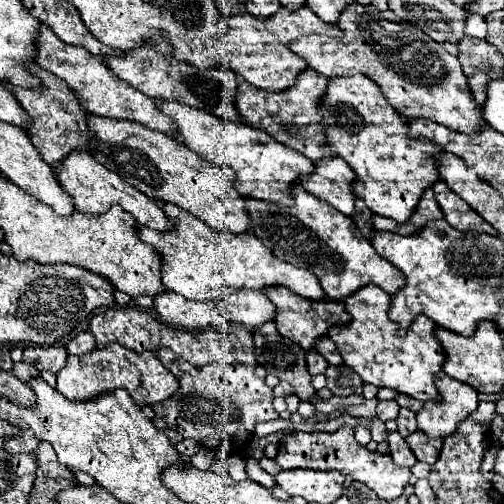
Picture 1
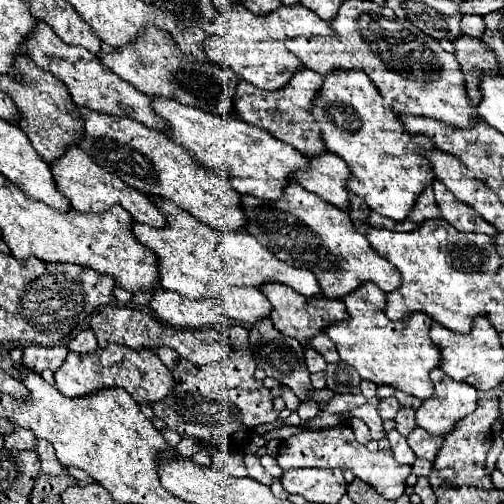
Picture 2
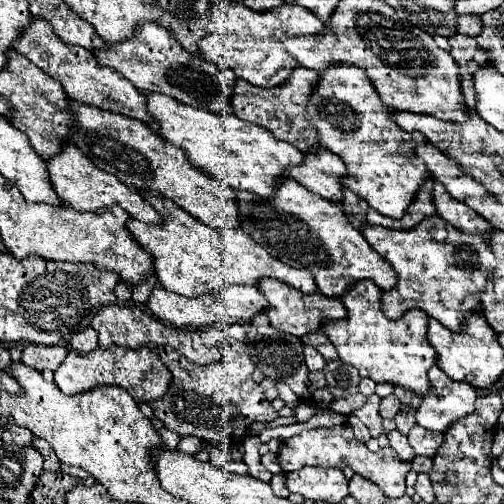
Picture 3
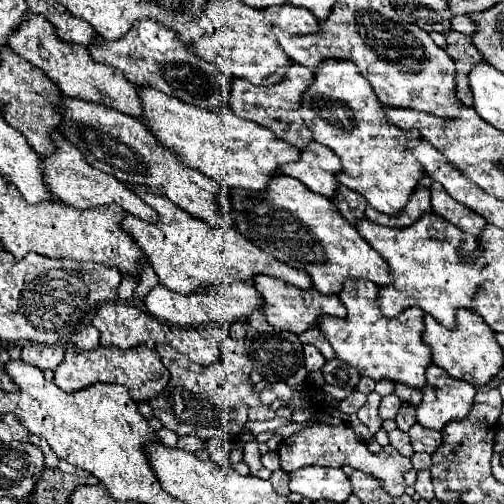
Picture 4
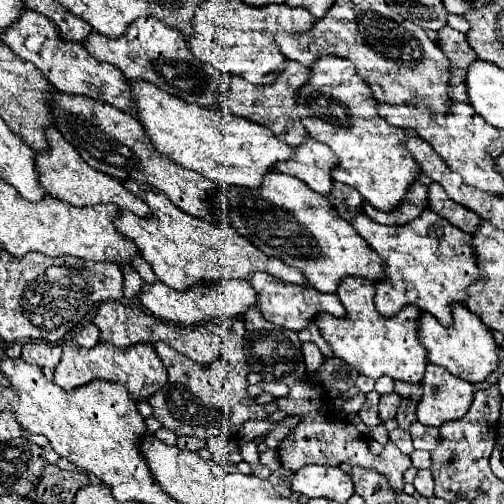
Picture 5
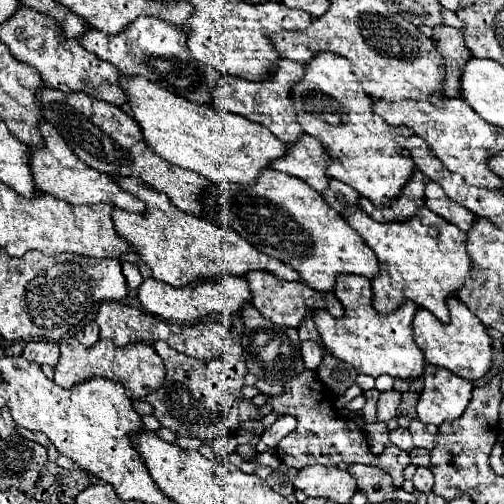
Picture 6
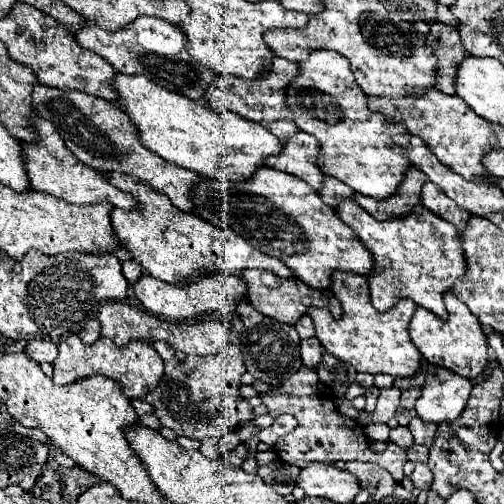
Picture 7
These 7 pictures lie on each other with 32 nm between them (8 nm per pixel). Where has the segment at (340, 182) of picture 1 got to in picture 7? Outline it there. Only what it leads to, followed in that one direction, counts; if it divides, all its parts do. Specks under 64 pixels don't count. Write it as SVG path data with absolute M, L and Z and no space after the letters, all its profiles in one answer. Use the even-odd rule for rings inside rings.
M298 132L296 136L292 136L292 140L284 142L284 152L280 152L280 156L268 158L268 166L298 176L314 190L320 190L324 172L318 164L318 154L320 154L318 140L306 132Z

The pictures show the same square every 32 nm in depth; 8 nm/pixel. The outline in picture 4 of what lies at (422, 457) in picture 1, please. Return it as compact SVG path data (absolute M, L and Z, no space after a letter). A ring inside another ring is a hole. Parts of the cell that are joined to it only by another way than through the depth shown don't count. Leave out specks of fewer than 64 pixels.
M414 424L408 432L410 436L410 444L416 452L426 452L432 454L440 444L442 444L442 434L440 432L432 432L420 424Z

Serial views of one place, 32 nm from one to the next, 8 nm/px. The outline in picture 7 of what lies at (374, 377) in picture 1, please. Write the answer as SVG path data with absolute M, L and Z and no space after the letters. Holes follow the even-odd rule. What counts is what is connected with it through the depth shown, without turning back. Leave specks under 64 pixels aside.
M338 274L334 278L332 292L340 300L344 310L340 318L334 318L330 312L324 312L318 308L308 308L308 314L316 326L318 340L322 340L322 346L326 352L340 358L342 362L352 364L358 372L366 372L366 374L390 374L390 376L410 378L420 372L422 354L412 344L410 332L408 332L408 324L410 324L408 320L416 310L416 304L412 304L412 300L410 302L402 300L392 310L380 314L368 300L352 298L352 294L340 296Z

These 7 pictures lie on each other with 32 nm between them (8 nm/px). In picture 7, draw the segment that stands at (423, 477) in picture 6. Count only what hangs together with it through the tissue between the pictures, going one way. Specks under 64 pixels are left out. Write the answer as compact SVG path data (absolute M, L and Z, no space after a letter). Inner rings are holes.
M416 464L414 472L412 472L412 482L418 490L430 490L432 486L432 472L426 464Z

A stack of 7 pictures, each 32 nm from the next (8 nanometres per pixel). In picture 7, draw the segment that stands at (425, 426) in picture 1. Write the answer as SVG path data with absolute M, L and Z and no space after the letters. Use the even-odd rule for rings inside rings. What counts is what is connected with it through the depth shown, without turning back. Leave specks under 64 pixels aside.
M428 366L422 396L416 402L416 412L420 420L442 424L446 420L456 420L470 398L472 382L448 372L446 368Z

